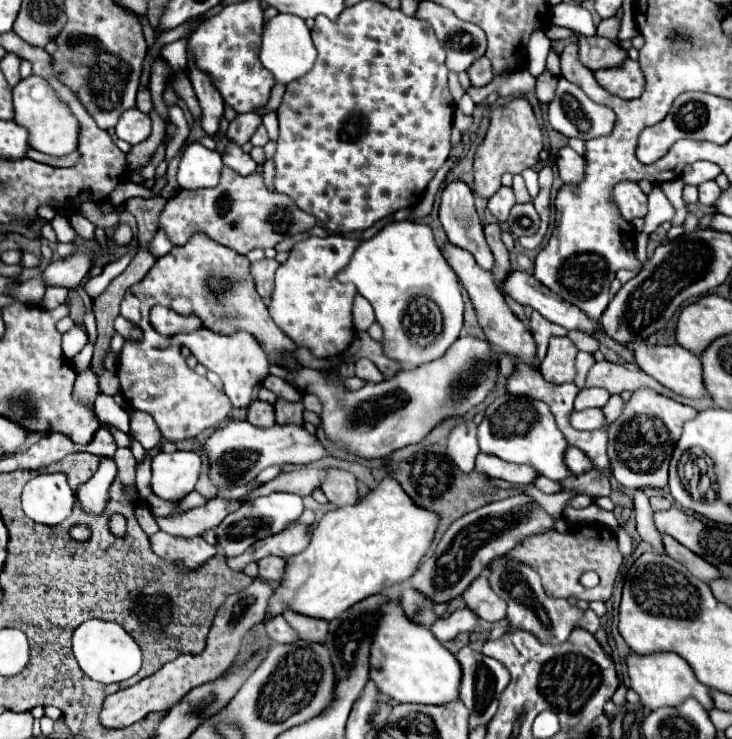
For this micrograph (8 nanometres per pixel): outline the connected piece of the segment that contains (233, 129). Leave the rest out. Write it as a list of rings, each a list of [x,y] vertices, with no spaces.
[[[247,112],[247,114],[237,114],[237,118],[229,124],[227,128],[227,138],[237,142],[239,146],[249,142],[251,134],[255,132],[255,128],[261,124],[261,116],[255,112]]]

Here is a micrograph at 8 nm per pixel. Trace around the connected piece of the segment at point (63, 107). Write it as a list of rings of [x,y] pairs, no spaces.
[[[41,76],[23,78],[13,88],[13,104],[15,104],[15,122],[29,130],[29,146],[51,154],[51,156],[65,156],[77,150],[79,144],[79,122],[71,108],[57,96],[57,92],[47,84]]]

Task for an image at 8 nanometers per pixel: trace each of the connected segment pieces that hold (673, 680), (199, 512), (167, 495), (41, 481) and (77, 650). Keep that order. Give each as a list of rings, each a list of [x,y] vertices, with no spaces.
[[[629,654],[627,656],[627,672],[629,672],[629,680],[631,680],[631,688],[639,694],[641,704],[649,710],[659,710],[665,706],[681,706],[687,698],[695,698],[707,712],[711,712],[713,706],[713,698],[711,698],[711,688],[703,686],[687,660],[679,658],[679,654],[649,654],[649,656],[641,656],[641,654]]]
[[[213,498],[201,508],[191,508],[181,514],[155,516],[159,528],[173,536],[199,536],[207,528],[215,528],[229,512],[235,512],[241,506],[239,500],[221,500]]]
[[[159,452],[151,468],[153,492],[165,500],[179,500],[193,492],[201,474],[201,456],[197,452]]]
[[[63,472],[39,474],[25,484],[21,500],[23,512],[31,520],[53,526],[71,514],[75,506],[75,492]]]
[[[87,620],[83,622],[75,634],[73,634],[73,654],[81,666],[81,670],[101,682],[101,684],[113,684],[123,682],[139,672],[141,668],[141,650],[137,648],[135,640],[117,624],[103,622],[103,620]]]

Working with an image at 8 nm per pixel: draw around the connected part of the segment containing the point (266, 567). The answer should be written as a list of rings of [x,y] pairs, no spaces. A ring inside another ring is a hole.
[[[267,556],[257,562],[259,564],[259,576],[265,580],[281,580],[285,574],[285,560],[277,556]]]

